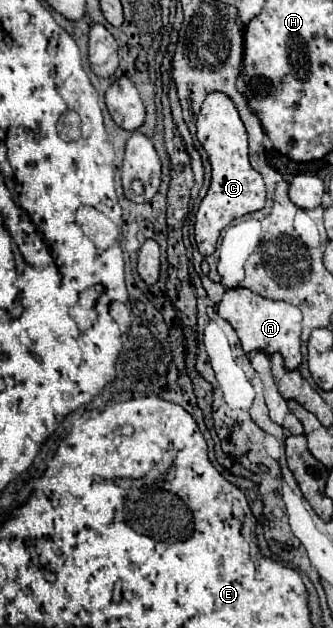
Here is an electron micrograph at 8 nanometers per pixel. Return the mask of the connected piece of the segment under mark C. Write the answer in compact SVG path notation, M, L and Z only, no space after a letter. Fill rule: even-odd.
M209 93L203 101L199 117L197 117L197 137L205 151L209 153L209 161L213 167L211 187L207 197L197 209L195 221L195 241L201 255L211 255L217 247L219 233L237 217L263 209L265 205L265 183L263 177L251 167L247 155L247 131L239 119L239 113L233 101L225 93Z

